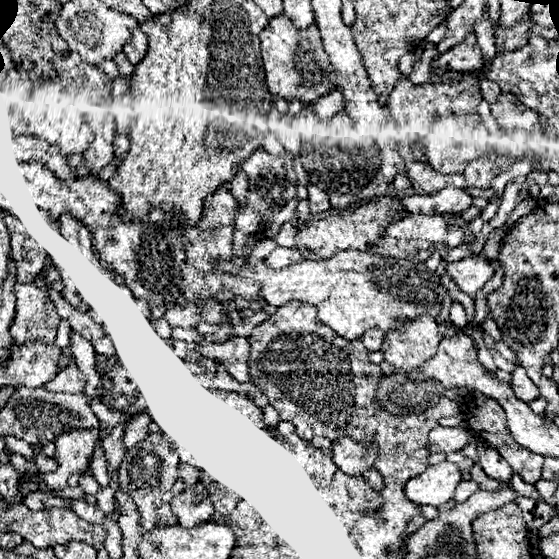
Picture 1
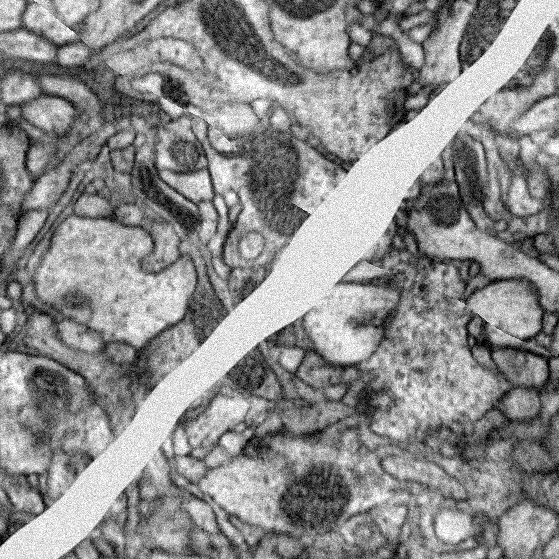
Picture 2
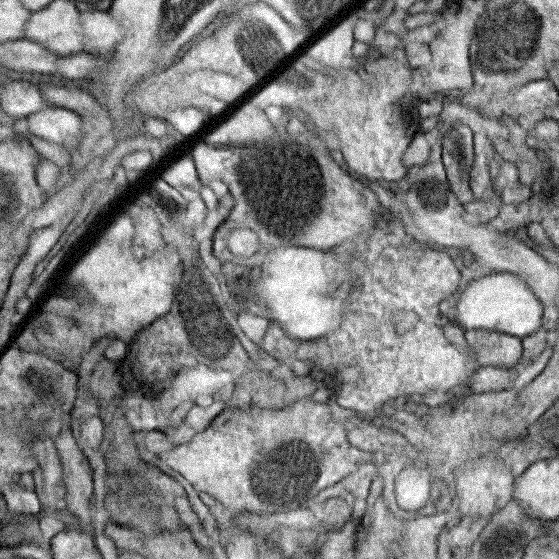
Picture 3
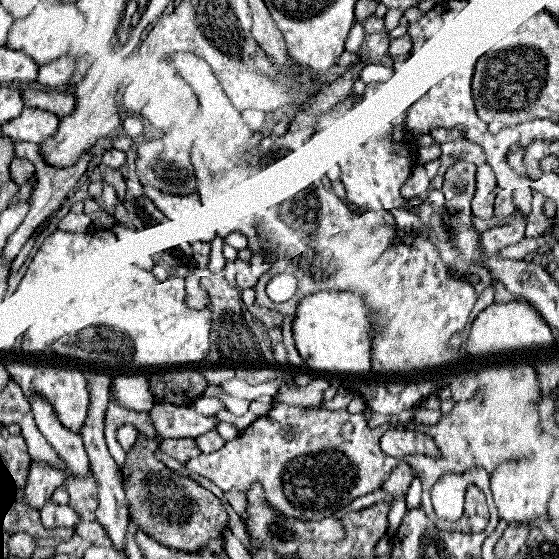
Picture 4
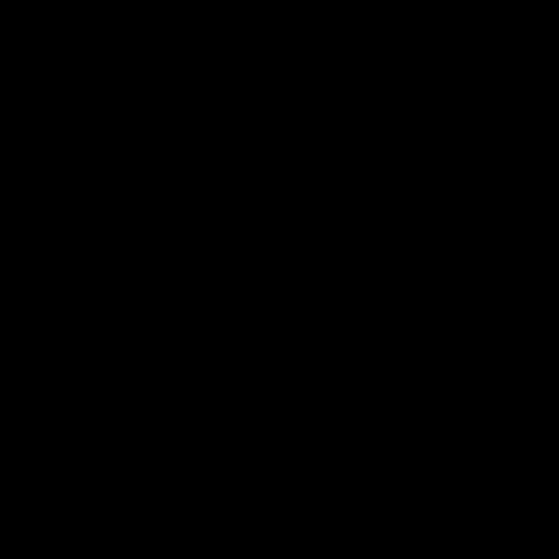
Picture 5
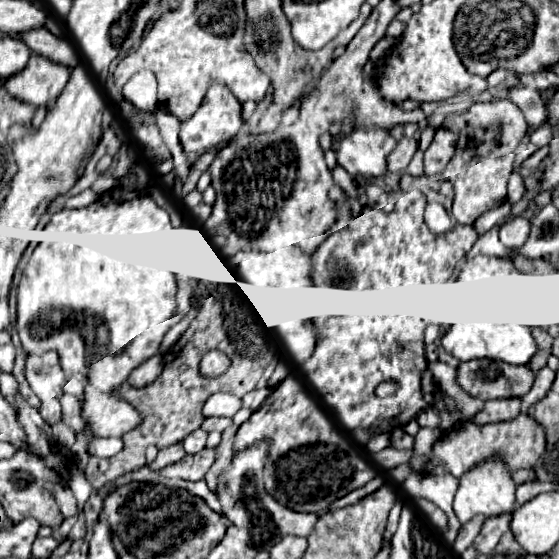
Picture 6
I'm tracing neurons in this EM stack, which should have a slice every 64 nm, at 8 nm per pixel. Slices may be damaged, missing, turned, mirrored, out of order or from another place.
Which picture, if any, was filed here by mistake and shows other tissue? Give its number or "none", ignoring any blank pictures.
1

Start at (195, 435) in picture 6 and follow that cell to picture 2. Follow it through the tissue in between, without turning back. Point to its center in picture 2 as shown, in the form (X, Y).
(217, 457)

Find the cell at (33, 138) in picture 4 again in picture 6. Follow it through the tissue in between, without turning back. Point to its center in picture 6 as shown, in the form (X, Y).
(41, 81)

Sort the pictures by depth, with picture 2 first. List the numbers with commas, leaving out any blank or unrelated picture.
2, 3, 4, 6

